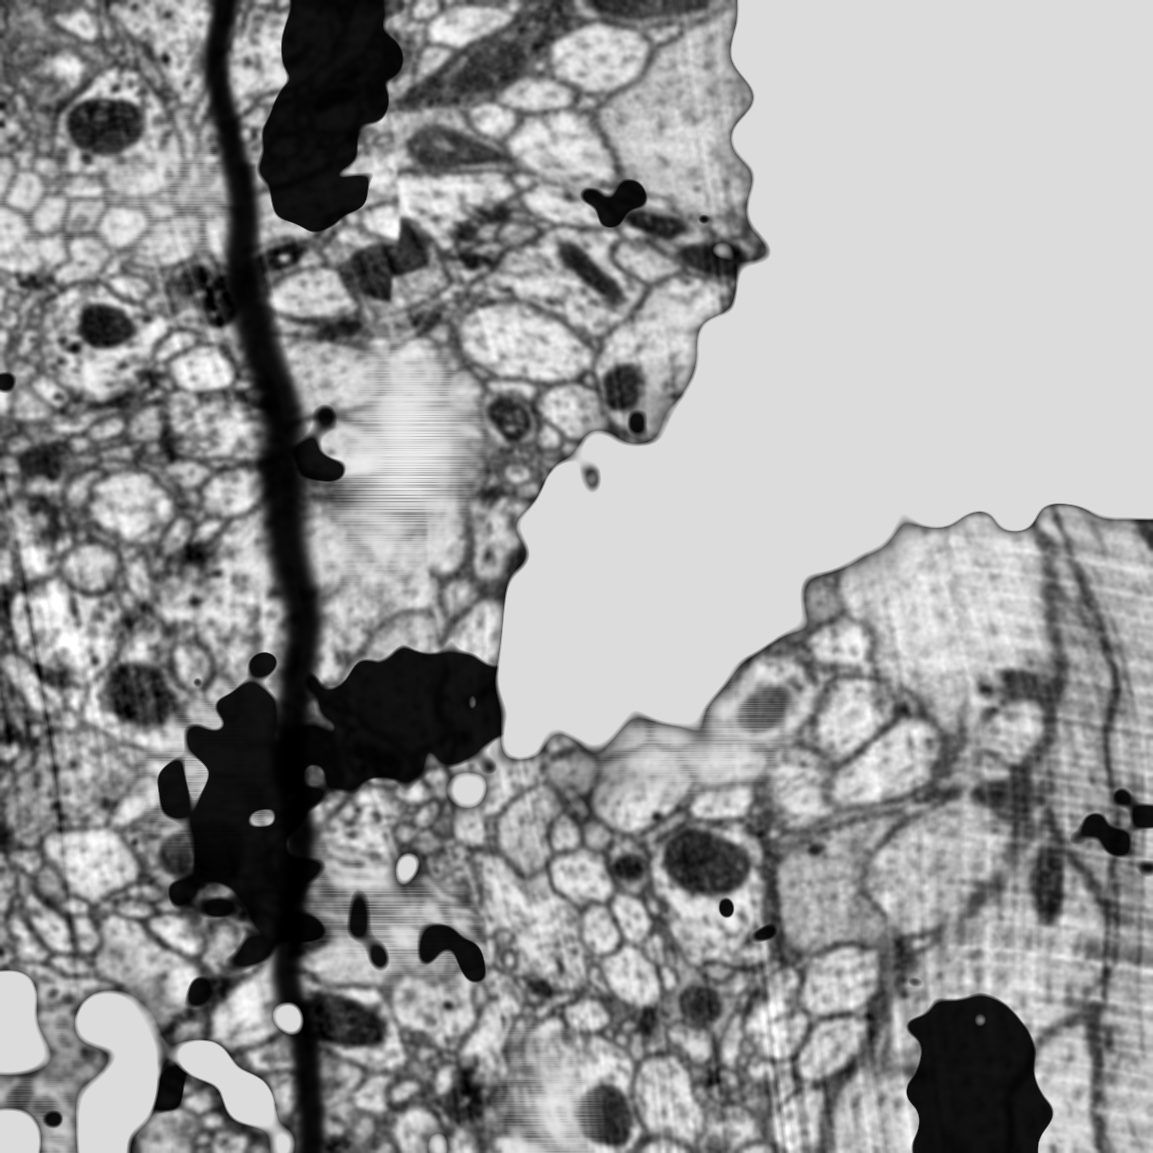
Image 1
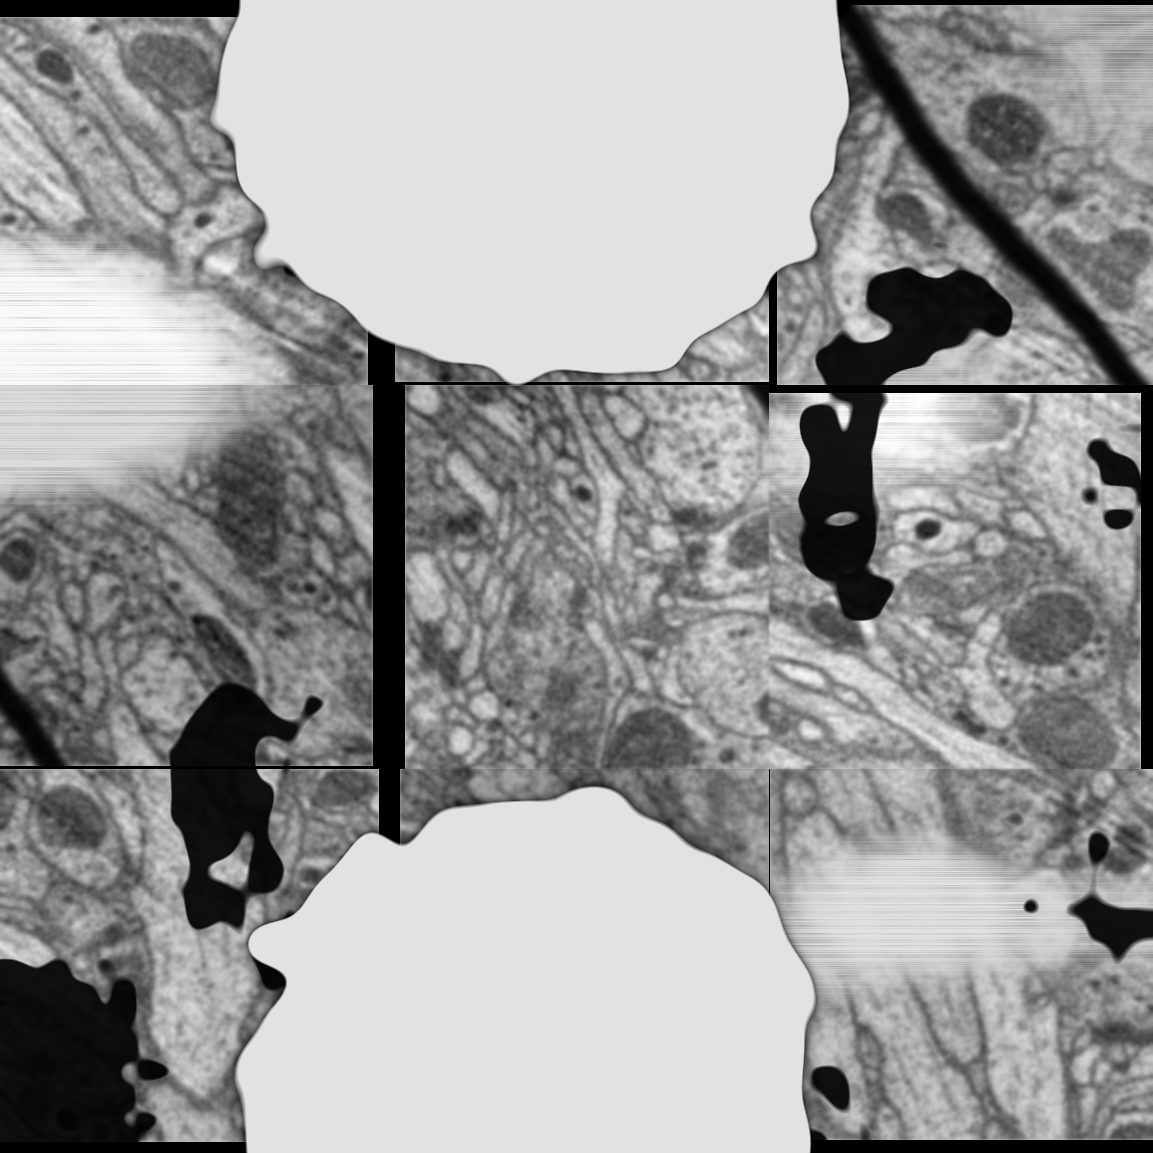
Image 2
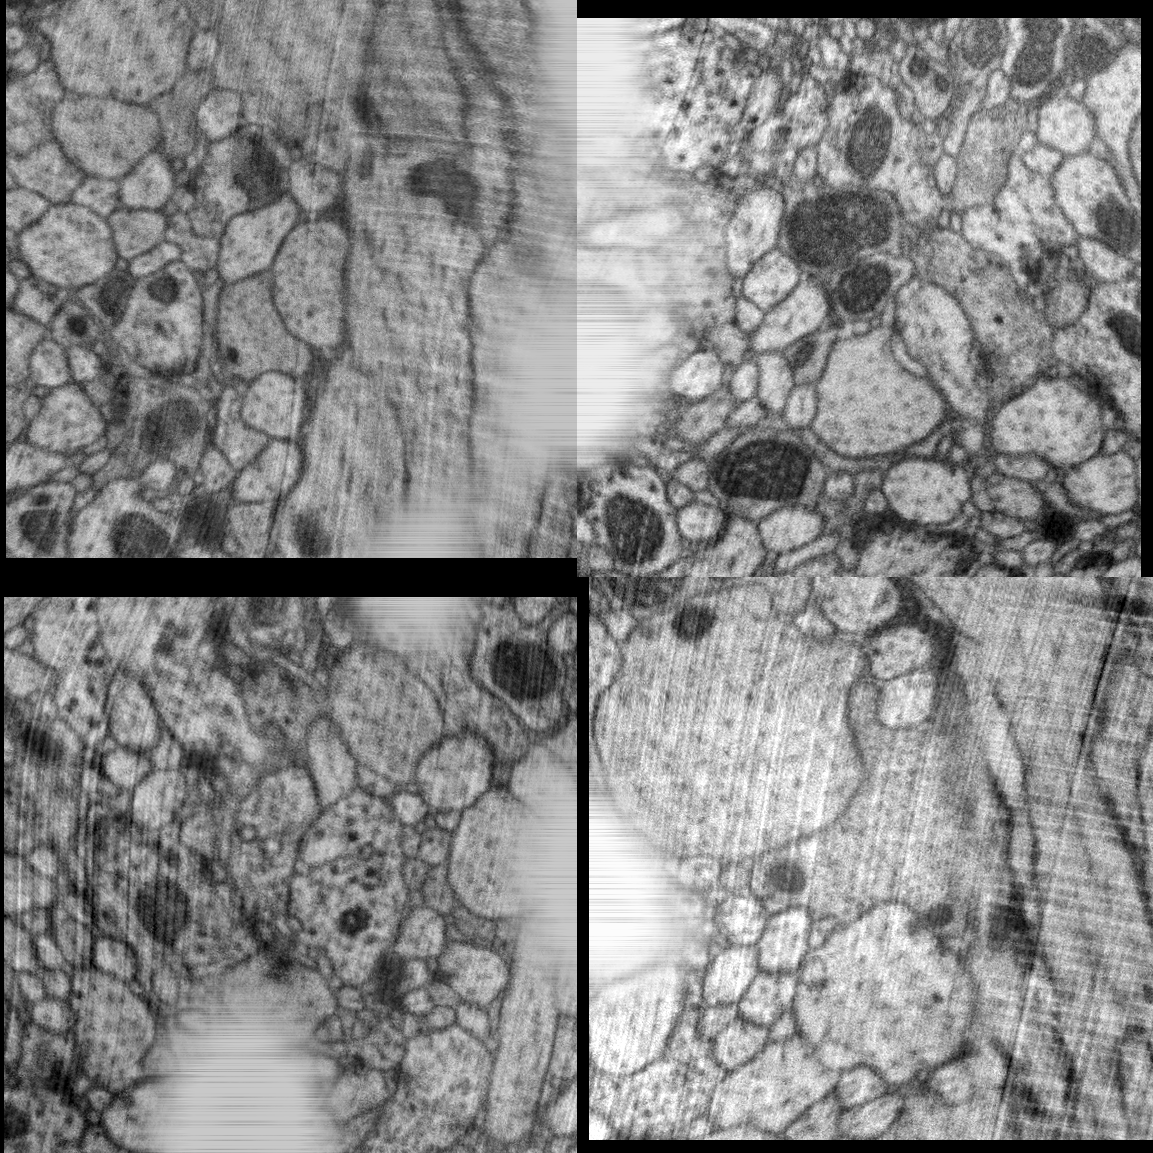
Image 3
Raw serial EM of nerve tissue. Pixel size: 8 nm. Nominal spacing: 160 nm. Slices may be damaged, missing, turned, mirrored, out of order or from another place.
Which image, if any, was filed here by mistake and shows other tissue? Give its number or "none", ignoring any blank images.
2

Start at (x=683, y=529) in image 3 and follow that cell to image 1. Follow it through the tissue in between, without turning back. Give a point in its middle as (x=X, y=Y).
(x=233, y=492)

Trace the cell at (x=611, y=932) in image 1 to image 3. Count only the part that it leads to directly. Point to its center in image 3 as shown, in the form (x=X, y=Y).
(x=51, y=369)

